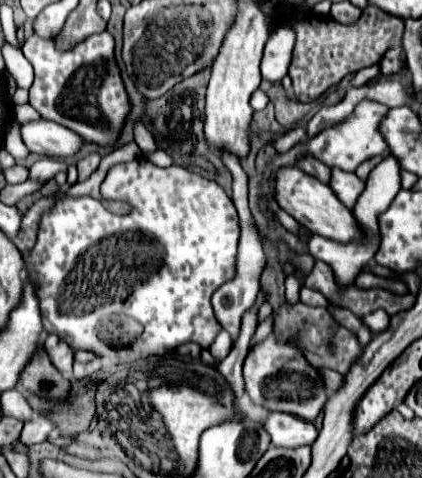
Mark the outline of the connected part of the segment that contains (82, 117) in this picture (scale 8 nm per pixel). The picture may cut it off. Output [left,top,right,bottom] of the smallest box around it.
[22,31,128,145]

